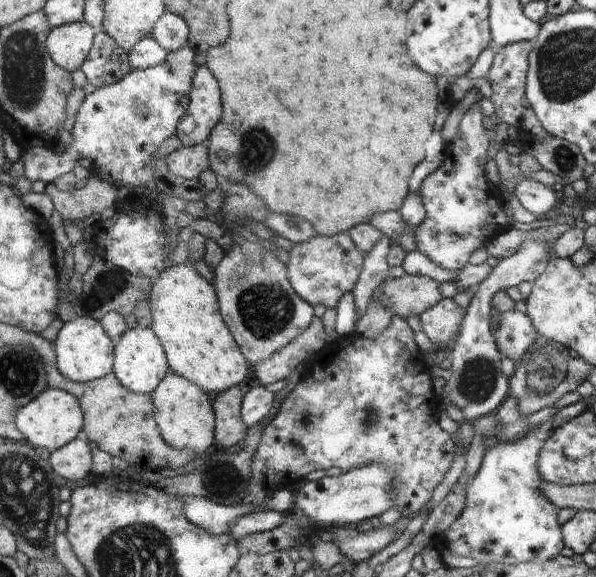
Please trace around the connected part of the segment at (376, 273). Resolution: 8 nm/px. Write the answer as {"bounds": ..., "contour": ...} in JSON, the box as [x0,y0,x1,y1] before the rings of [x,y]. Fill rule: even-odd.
{"bounds":[351,233,391,318],"contour":[[[385,233],[380,235],[380,239],[364,258],[360,277],[351,291],[359,318],[365,314],[367,305],[375,295],[375,290],[389,275],[390,265],[387,262],[387,256],[391,238]]]}

